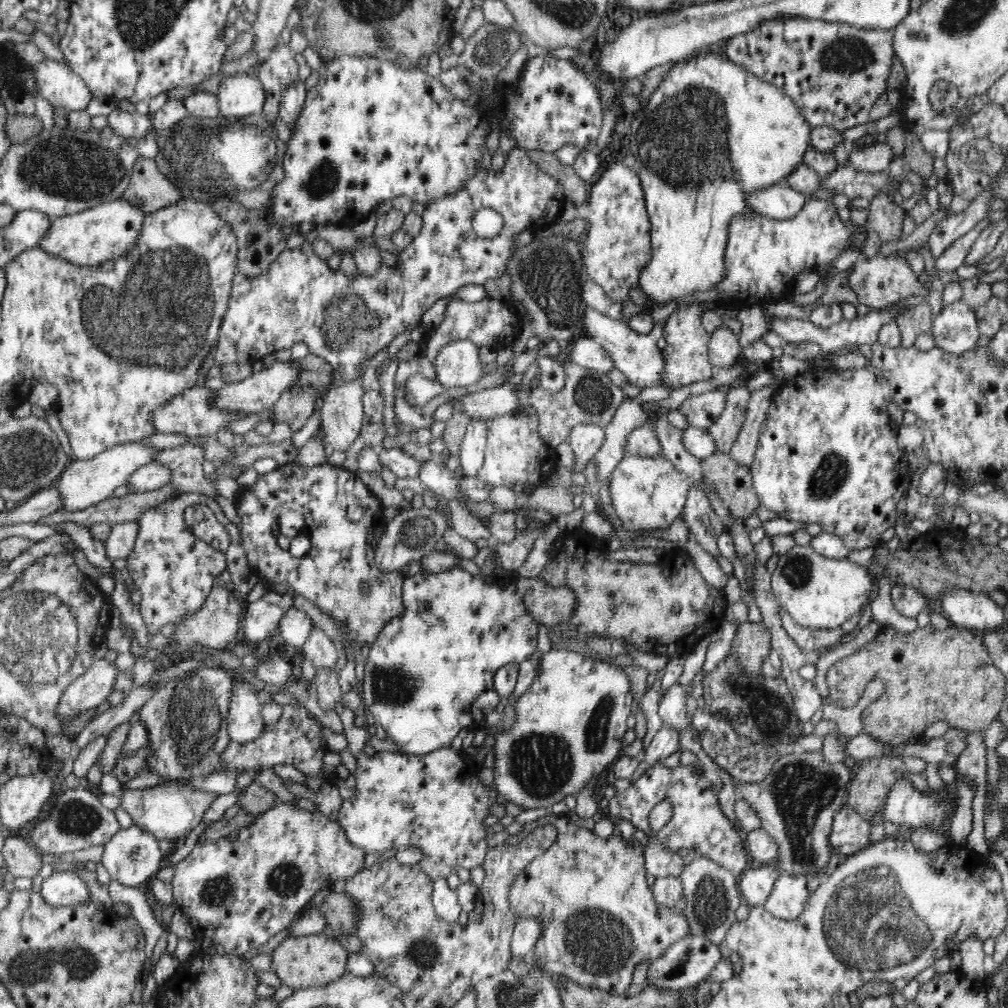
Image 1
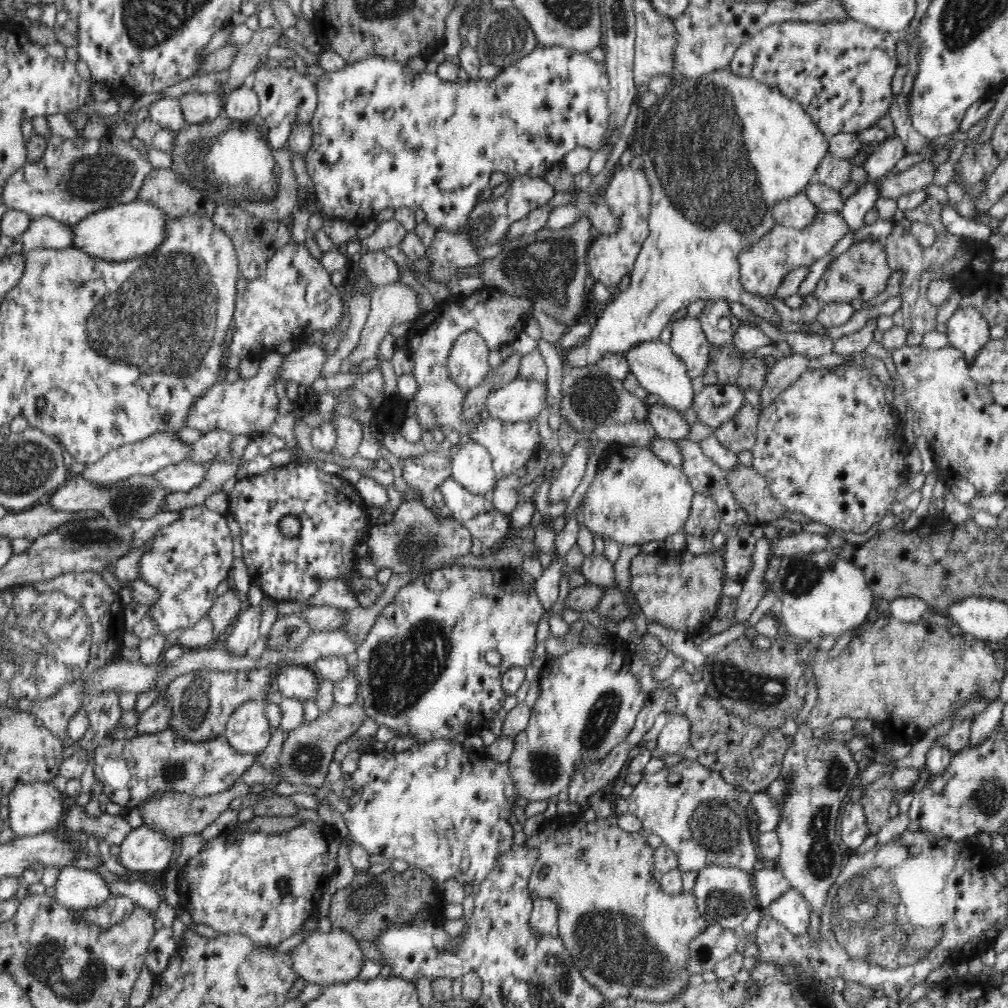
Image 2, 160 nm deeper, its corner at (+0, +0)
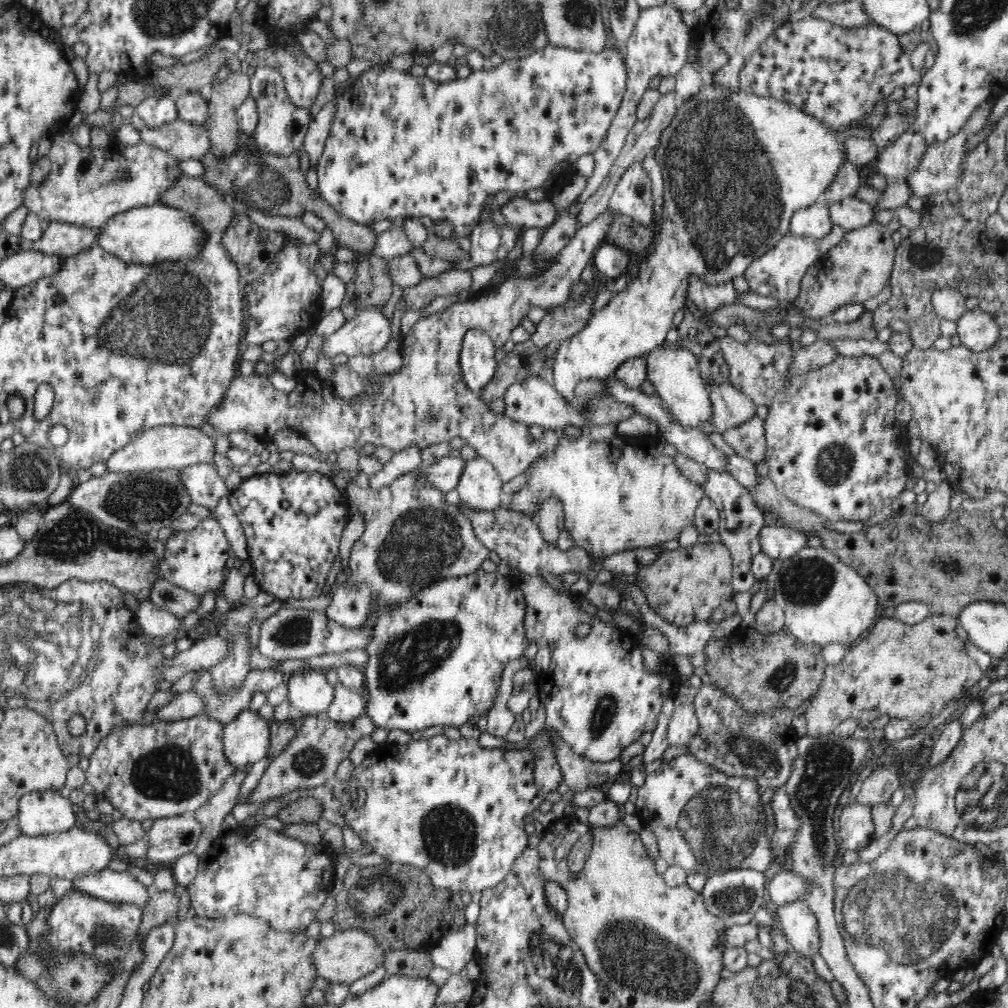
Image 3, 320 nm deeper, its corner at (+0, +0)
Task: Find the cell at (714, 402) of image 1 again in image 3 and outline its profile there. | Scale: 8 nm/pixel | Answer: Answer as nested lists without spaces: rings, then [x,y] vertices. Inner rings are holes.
[[[731,383],[710,386],[708,394],[713,409],[710,422],[720,435],[757,416],[754,402]]]

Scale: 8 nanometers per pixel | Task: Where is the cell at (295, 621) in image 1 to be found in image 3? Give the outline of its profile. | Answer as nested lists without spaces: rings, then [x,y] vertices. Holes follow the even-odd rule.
[[[415,469],[380,489],[366,490],[357,484],[348,484],[345,493],[362,513],[365,524],[364,534],[356,540],[348,560],[350,576],[335,589],[331,603],[324,610],[326,618],[344,627],[361,627],[368,620],[368,612],[377,612],[377,617],[386,606],[408,602],[415,592],[442,578],[472,574],[489,558],[491,551],[478,540],[470,520],[458,506],[446,503],[445,494],[427,480],[425,472]]]

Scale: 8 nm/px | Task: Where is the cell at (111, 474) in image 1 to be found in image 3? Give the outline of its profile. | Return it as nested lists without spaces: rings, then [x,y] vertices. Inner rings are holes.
[[[160,426],[142,432],[127,446],[110,456],[105,463],[108,474],[132,474],[167,469],[180,471],[199,463],[213,463],[215,440],[208,437],[200,428],[188,426]]]

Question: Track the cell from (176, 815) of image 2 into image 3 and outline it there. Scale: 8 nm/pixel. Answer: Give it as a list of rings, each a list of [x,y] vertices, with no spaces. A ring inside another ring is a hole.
[[[327,712],[304,717],[296,738],[286,744],[286,748],[269,763],[257,787],[253,790],[250,802],[265,802],[285,795],[296,789],[314,788],[325,782],[331,782],[336,768],[342,760],[346,760],[353,746],[364,736],[370,736],[377,726],[374,721],[362,712],[356,720],[343,724],[329,719]]]

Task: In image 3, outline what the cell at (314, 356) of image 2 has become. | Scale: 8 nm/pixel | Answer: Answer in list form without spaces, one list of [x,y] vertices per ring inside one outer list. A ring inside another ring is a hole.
[[[368,307],[347,320],[334,334],[324,337],[320,352],[330,359],[337,354],[371,356],[390,342],[392,321],[380,307]]]

